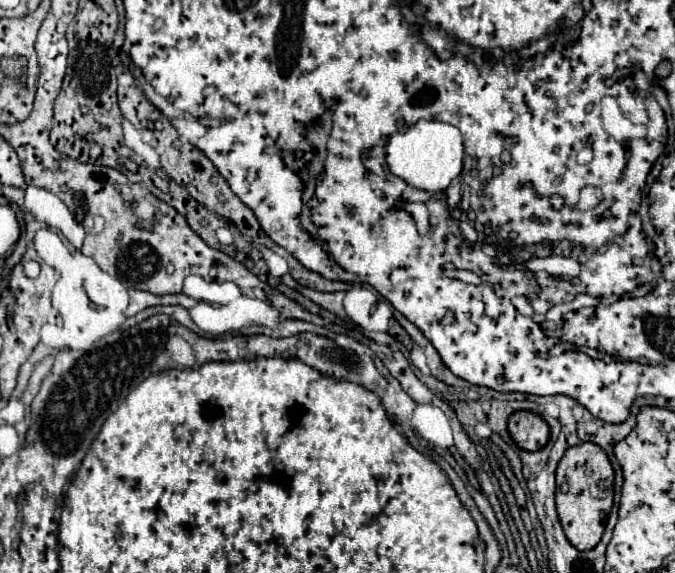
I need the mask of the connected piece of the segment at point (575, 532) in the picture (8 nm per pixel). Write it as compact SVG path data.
M581 442L565 452L557 466L557 514L559 522L563 526L563 532L567 540L579 548L579 550L591 550L595 544L599 544L603 530L605 530L605 518L603 510L611 510L613 506L613 480L615 472L613 466L603 452L593 442Z

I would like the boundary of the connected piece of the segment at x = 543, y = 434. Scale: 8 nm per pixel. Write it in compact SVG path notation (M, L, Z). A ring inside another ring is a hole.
M515 412L509 418L509 434L523 450L541 450L549 440L547 422L535 412Z

